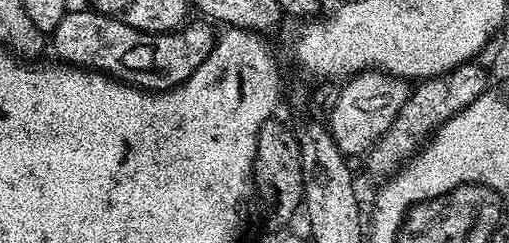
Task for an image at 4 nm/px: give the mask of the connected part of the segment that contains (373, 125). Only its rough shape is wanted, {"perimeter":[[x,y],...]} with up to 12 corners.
{"perimeter":[[362,71],[329,120],[348,157],[366,156],[410,95],[408,80]]}

